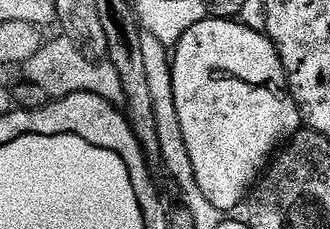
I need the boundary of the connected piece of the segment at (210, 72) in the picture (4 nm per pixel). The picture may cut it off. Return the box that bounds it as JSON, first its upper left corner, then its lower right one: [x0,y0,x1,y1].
[170,18,302,213]

